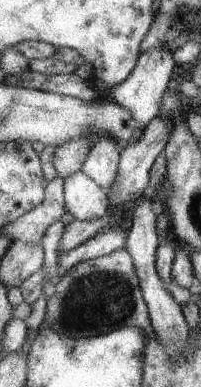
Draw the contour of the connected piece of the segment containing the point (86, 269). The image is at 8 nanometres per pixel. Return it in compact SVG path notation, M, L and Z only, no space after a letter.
M125 247L110 255L79 263L77 268L66 272L54 284L56 292L46 303L49 327L54 328L61 336L74 339L91 338L122 326L139 327L145 333L150 333L153 325L138 279L132 256Z

